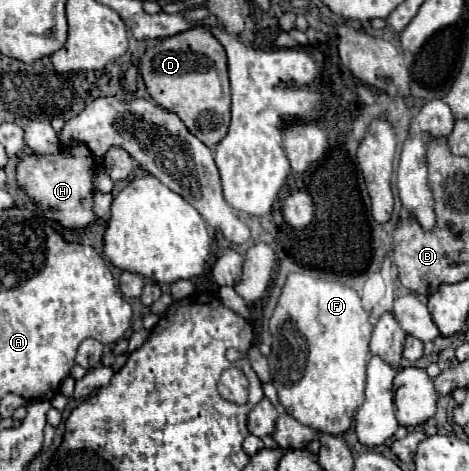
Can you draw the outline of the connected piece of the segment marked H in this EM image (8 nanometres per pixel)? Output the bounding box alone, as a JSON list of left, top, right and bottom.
[18,144,96,228]

